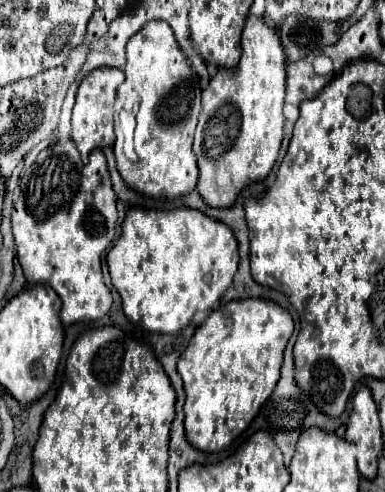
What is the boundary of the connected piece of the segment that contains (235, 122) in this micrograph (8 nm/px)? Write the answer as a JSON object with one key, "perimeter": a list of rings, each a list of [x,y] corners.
{"perimeter":[[[248,16],[242,30],[242,58],[238,66],[232,70],[220,68],[202,92],[202,114],[196,128],[194,152],[196,152],[198,168],[200,168],[198,192],[208,206],[212,208],[232,206],[238,194],[248,184],[260,182],[270,174],[278,158],[282,138],[284,138],[284,132],[282,132],[284,88],[286,88],[286,58],[280,46],[280,38],[276,38],[276,30],[270,28],[264,20]]]}

